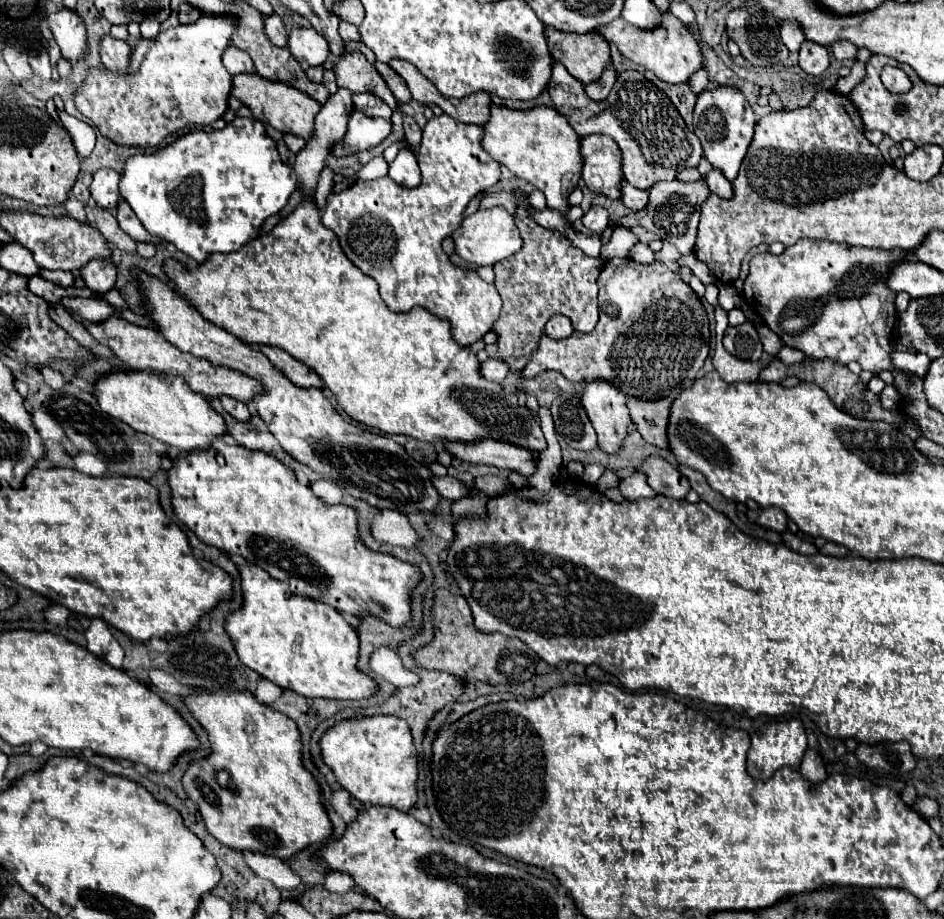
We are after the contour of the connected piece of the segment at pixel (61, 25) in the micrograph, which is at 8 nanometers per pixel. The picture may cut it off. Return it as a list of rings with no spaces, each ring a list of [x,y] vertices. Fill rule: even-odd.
[[[60,9],[56,13],[48,13],[48,27],[58,43],[62,57],[68,61],[78,61],[86,51],[86,27],[82,19],[70,11]]]

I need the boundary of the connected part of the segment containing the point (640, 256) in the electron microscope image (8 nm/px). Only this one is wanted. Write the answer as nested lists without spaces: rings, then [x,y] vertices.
[[[638,243],[638,245],[632,249],[630,257],[632,257],[634,261],[640,261],[640,263],[652,263],[652,261],[654,261],[654,251],[652,251],[648,245]]]

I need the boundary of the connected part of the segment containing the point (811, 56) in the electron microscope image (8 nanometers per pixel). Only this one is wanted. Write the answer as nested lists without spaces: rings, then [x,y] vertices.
[[[804,41],[800,47],[798,65],[808,75],[822,75],[828,69],[828,49],[824,45],[816,45],[814,41]]]

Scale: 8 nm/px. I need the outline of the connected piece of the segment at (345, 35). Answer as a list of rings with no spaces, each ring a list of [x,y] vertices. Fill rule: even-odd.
[[[340,21],[340,37],[344,41],[356,41],[356,43],[360,43],[360,31],[358,31],[358,27],[348,23],[348,21]]]

